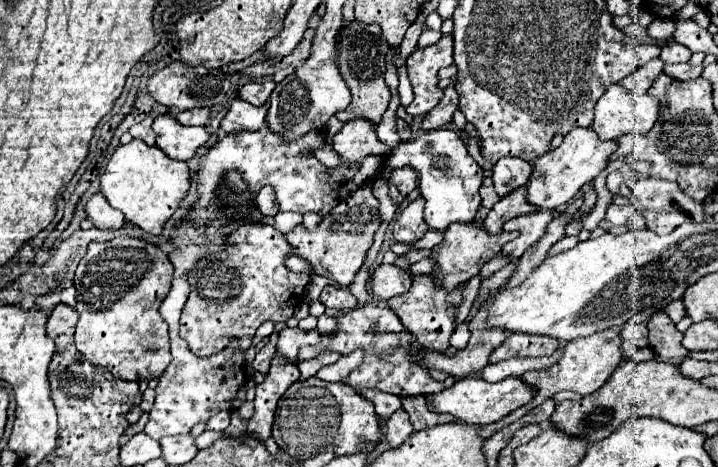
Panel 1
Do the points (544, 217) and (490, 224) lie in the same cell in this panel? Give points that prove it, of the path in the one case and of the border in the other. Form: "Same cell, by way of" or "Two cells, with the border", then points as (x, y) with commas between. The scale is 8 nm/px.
Two cells, with the border (503, 229), (503, 224), (505, 224), (507, 220), (512, 220), (513, 218), (515, 218), (515, 216), (527, 215), (528, 213), (536, 212), (537, 208)

